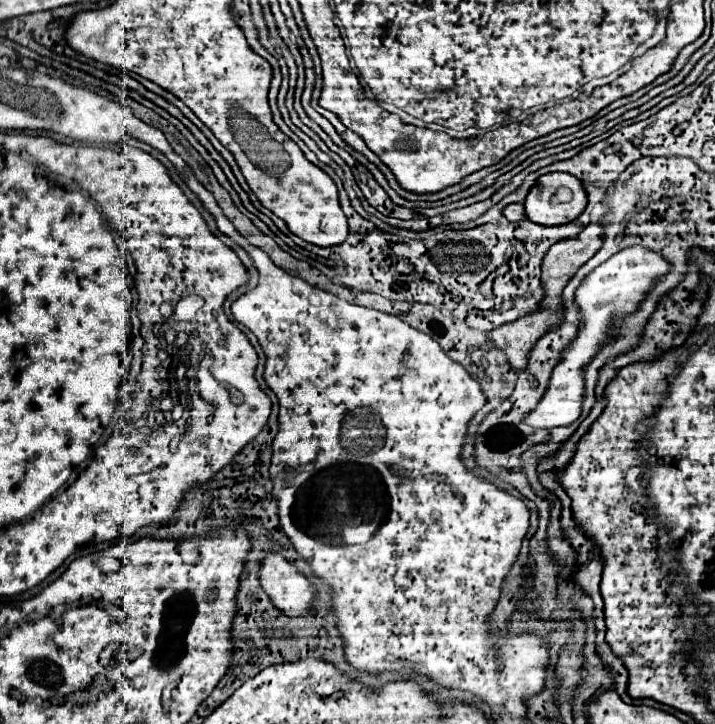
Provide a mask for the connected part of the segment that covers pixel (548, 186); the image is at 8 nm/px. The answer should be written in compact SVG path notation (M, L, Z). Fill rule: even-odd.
M546 173L530 189L526 197L526 219L540 225L564 225L574 221L586 207L586 191L570 173ZM558 189L570 189L570 201L558 201Z

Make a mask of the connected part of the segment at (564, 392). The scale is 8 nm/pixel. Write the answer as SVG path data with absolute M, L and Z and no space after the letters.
M634 245L626 247L614 257L610 257L606 263L596 267L592 273L588 273L582 283L578 285L574 293L574 301L578 305L580 325L576 337L570 341L570 345L560 353L560 363L552 369L552 375L548 379L548 391L532 409L530 415L524 417L526 425L532 427L558 427L568 425L578 419L580 407L582 407L582 395L584 395L584 379L582 379L582 367L596 355L598 347L608 341L610 337L610 321L618 313L632 313L638 303L644 299L646 291L654 285L654 281L668 273L668 263L654 251L648 251L646 247Z

